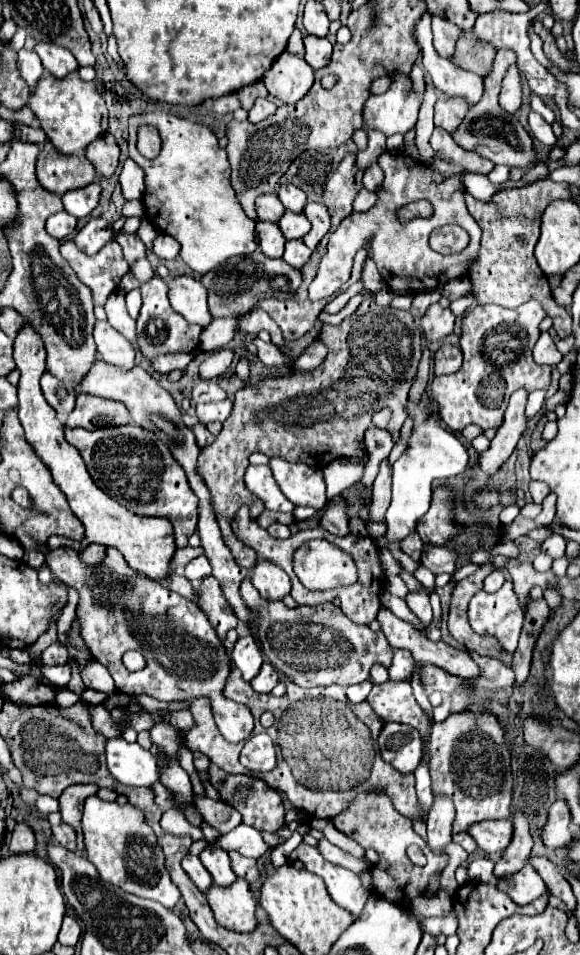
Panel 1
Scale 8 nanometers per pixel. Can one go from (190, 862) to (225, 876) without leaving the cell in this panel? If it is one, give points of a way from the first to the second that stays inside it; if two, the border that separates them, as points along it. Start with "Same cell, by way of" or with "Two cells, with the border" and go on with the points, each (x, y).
Two cells, with the border (199, 856), (200, 861), (202, 861), (202, 863), (204, 864), (204, 867), (206, 867), (206, 869), (210, 872), (210, 875), (213, 879), (213, 883)

